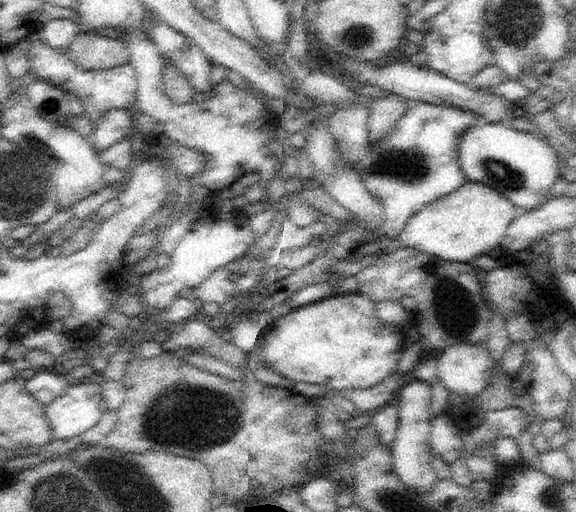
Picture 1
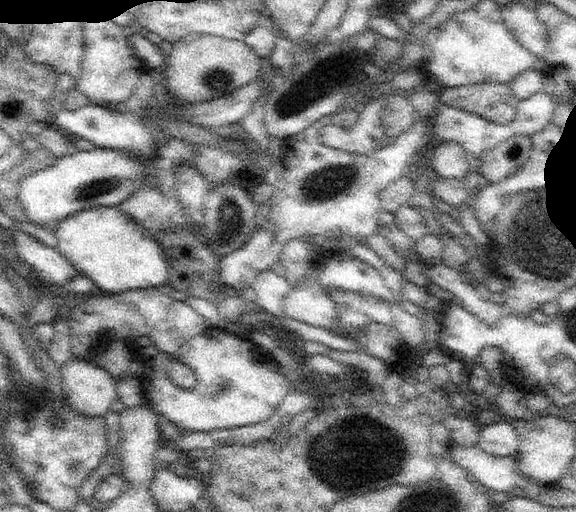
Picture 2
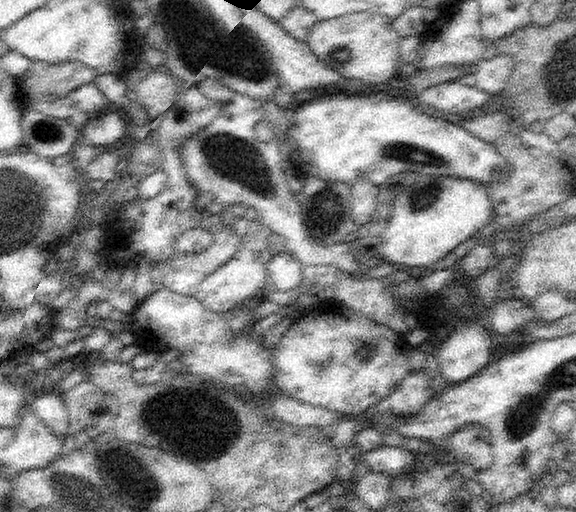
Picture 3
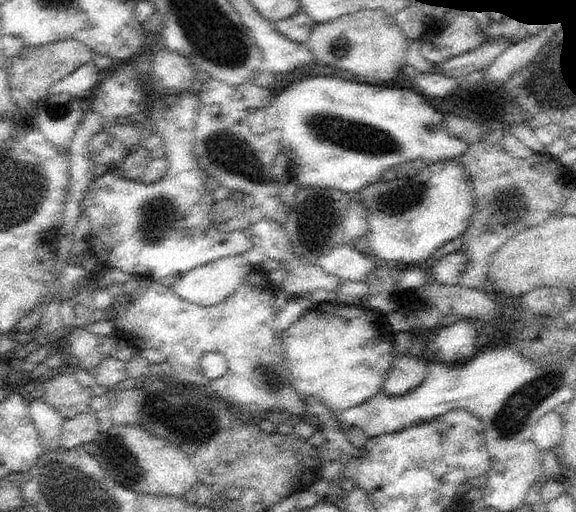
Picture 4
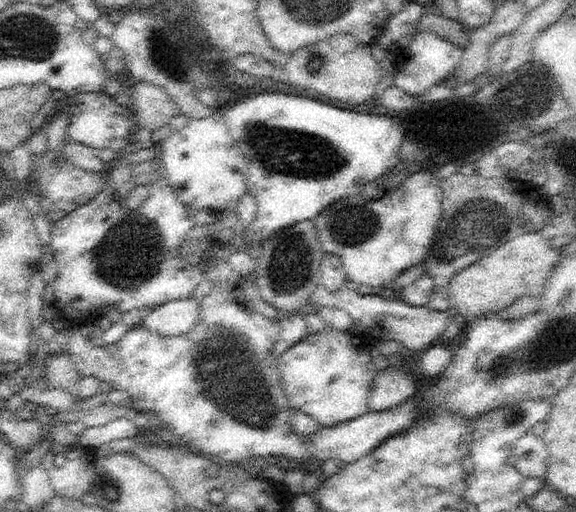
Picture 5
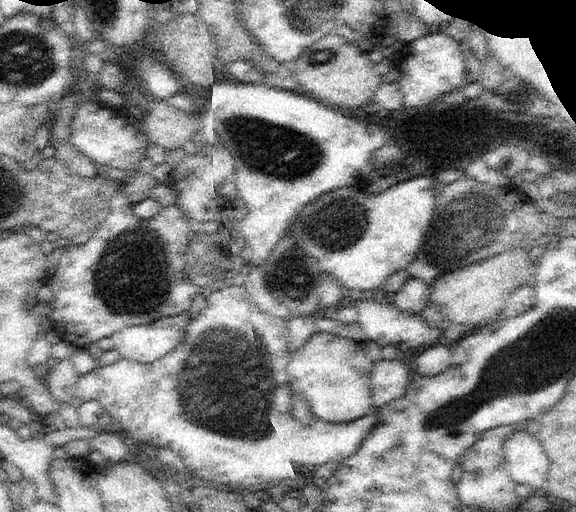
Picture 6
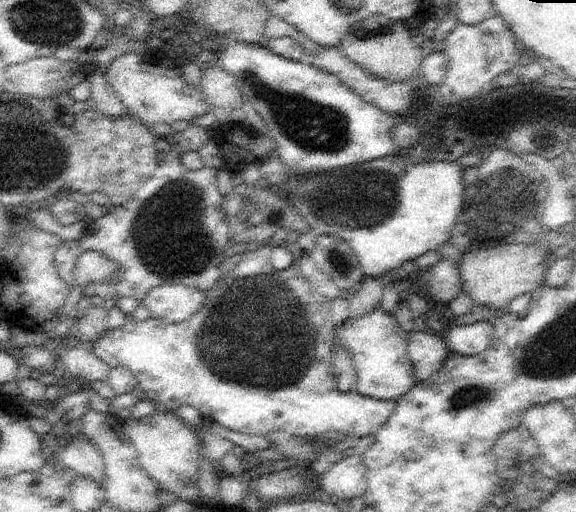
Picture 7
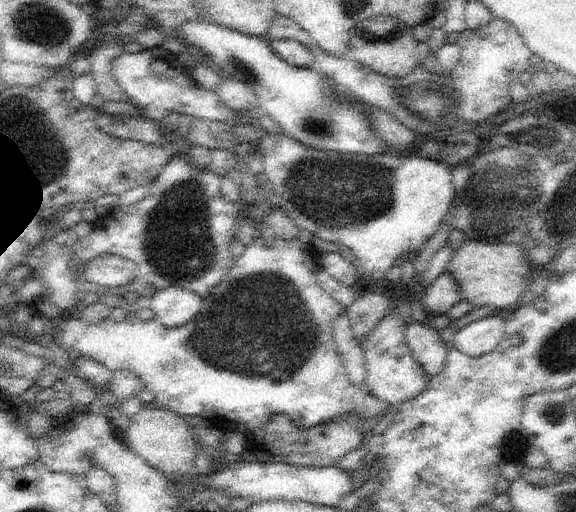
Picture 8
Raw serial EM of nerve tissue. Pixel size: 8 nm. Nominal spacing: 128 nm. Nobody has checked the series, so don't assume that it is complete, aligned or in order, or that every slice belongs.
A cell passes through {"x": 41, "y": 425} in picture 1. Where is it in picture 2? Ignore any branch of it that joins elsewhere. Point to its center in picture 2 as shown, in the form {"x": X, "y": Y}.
{"x": 544, "y": 446}

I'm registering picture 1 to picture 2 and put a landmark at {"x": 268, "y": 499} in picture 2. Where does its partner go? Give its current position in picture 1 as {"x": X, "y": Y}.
{"x": 278, "y": 452}

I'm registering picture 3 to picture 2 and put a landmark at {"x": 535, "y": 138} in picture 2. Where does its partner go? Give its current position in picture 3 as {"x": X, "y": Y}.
{"x": 13, "y": 113}

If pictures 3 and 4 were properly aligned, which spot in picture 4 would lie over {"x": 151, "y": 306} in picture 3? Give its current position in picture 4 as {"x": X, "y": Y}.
{"x": 141, "y": 299}

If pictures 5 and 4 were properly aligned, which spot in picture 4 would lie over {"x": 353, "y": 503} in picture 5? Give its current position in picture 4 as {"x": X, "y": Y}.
{"x": 368, "y": 477}

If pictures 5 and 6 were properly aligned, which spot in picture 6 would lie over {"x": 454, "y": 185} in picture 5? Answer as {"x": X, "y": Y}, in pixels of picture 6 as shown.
{"x": 449, "y": 188}

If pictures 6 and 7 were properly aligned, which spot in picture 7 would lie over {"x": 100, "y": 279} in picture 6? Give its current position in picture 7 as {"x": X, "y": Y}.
{"x": 131, "y": 236}

